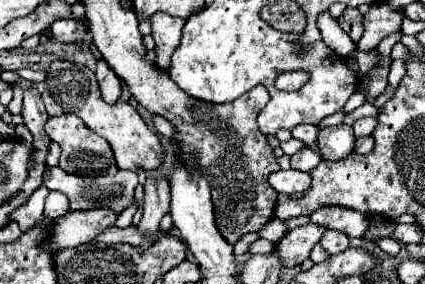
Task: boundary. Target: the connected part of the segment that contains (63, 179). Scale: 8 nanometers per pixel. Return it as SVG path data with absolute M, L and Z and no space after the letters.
M55 166L55 168L45 168L43 184L49 190L59 190L59 192L67 194L71 210L111 208L115 212L123 212L133 198L133 192L135 192L135 186L137 186L137 174L133 170L119 170L115 176L91 178L91 176L73 176L73 174L67 174L65 170L61 170L59 166Z

